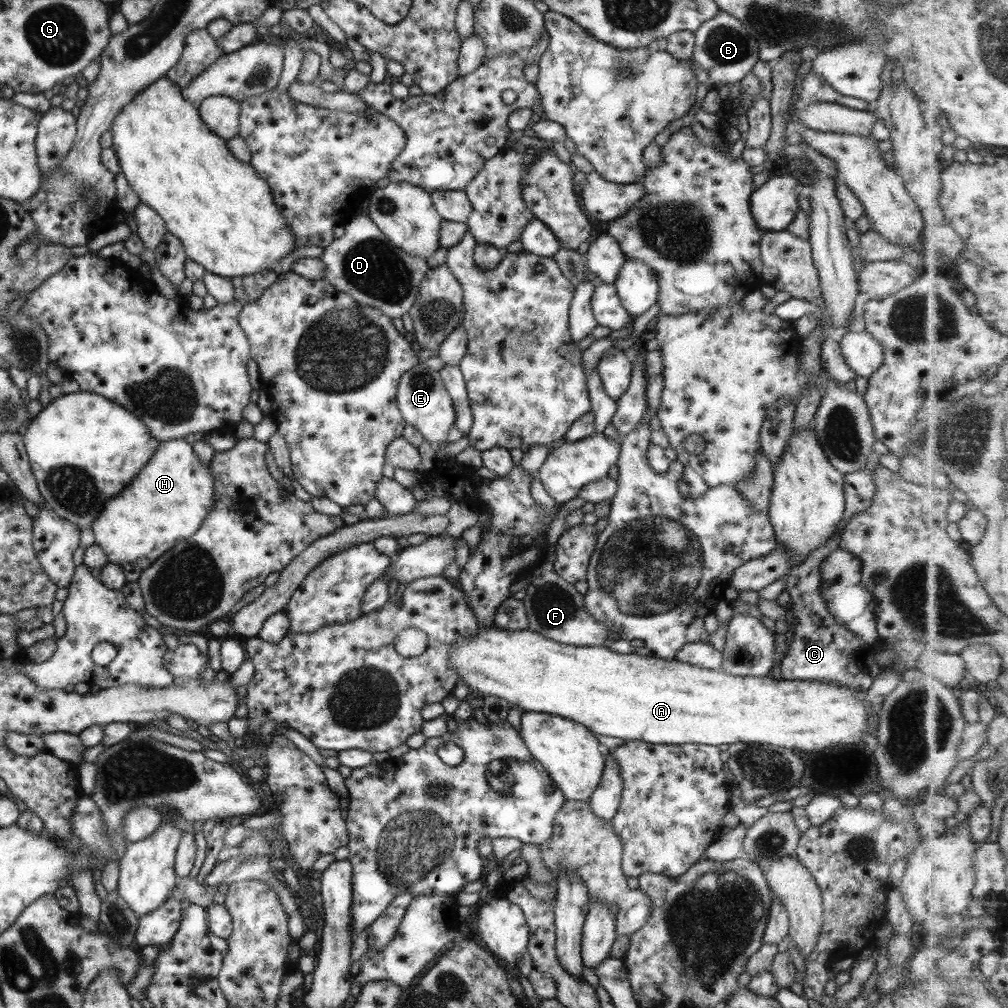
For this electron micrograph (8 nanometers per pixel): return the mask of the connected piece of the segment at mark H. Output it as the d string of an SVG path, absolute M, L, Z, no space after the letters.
M182 439L161 441L155 455L145 463L145 468L137 474L133 484L129 484L121 496L105 502L103 514L90 527L94 544L103 550L109 563L122 568L126 582L136 582L141 572L163 552L197 532L212 509L213 501L213 477L209 474L208 466L203 466L192 452L192 445Z

